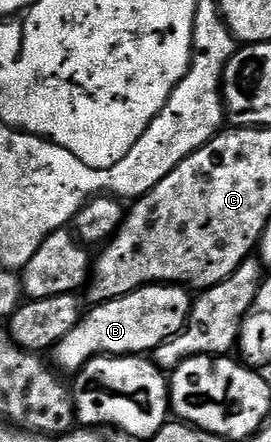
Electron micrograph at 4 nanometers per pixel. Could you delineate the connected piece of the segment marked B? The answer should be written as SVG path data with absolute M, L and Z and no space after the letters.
M149 284L132 294L95 304L83 315L78 325L52 349L52 357L54 356L55 360L53 363L63 373L78 374L89 360L100 356L140 356L157 353L160 345L167 344L186 329L191 307L191 293L177 284Z

